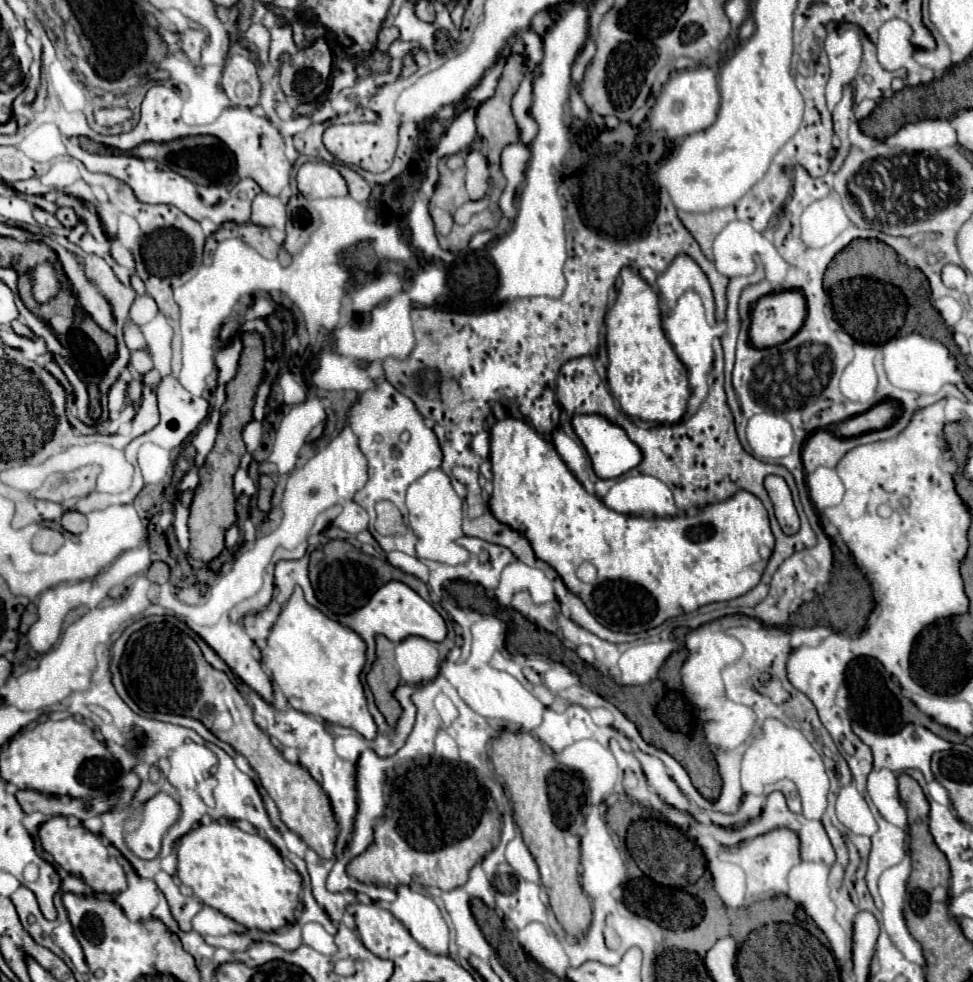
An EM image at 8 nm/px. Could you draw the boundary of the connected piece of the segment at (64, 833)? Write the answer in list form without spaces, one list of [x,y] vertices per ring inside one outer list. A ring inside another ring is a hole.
[[[52,816],[48,822],[44,822],[38,830],[38,838],[42,848],[54,858],[54,862],[70,872],[72,876],[78,876],[84,880],[94,892],[104,894],[118,894],[126,890],[126,876],[118,860],[108,853],[106,843],[100,839],[100,835],[86,830],[84,826],[70,826],[64,816]]]

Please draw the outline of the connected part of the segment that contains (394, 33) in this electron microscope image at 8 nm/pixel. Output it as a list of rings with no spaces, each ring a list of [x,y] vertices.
[[[394,26],[382,28],[380,34],[378,34],[378,44],[376,44],[376,48],[378,48],[380,52],[388,52],[388,46],[390,46],[396,38],[398,38],[398,28],[394,28]]]

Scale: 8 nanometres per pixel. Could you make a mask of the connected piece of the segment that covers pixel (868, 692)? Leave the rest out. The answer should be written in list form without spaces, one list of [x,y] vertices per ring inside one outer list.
[[[858,658],[850,662],[846,670],[846,682],[850,692],[850,716],[858,724],[866,726],[872,732],[878,734],[894,734],[902,730],[906,724],[918,724],[926,726],[928,730],[934,728],[934,720],[922,714],[908,698],[902,696],[902,690],[898,684],[892,682],[890,674],[884,670],[884,666],[872,658]]]

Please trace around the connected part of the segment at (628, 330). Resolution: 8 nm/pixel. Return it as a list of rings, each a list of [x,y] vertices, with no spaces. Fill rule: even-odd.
[[[624,268],[622,286],[614,306],[606,312],[606,348],[608,348],[608,386],[622,412],[638,416],[642,422],[676,424],[684,418],[690,386],[686,368],[678,360],[664,336],[660,322],[658,294],[640,278],[638,272]]]

